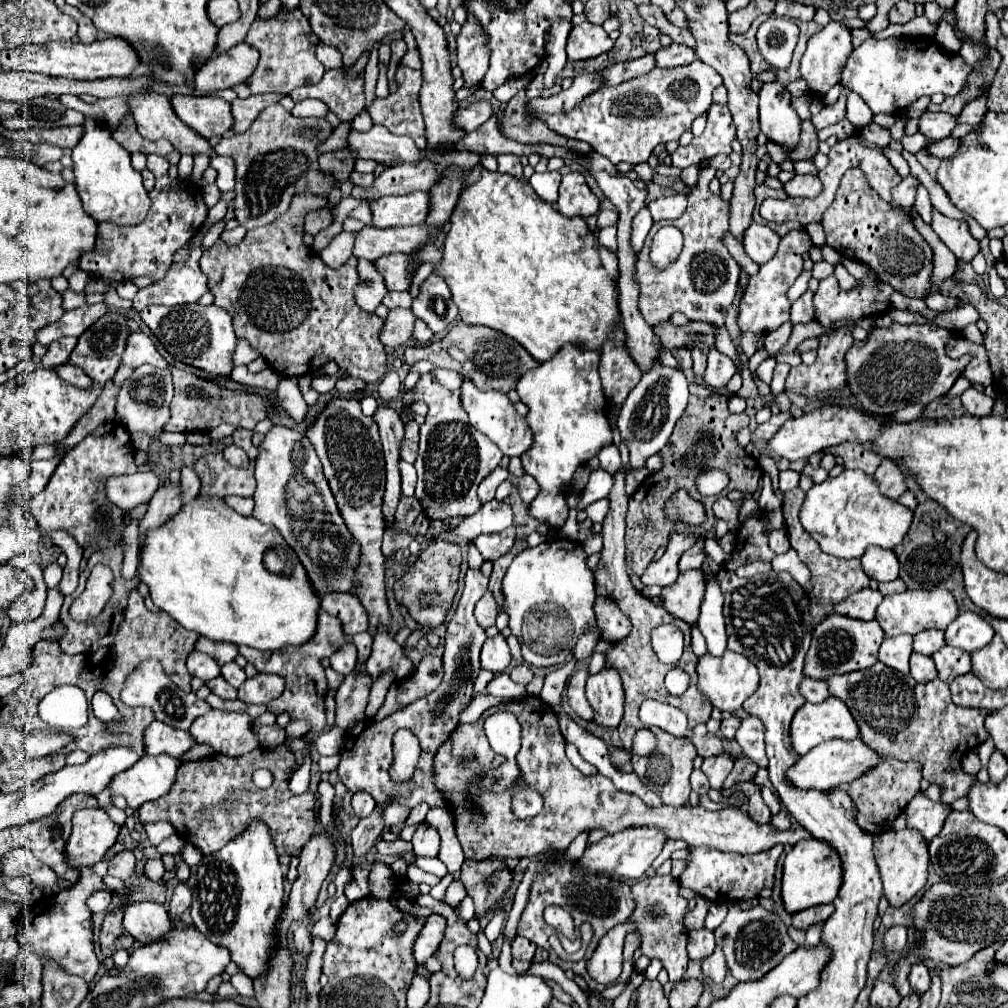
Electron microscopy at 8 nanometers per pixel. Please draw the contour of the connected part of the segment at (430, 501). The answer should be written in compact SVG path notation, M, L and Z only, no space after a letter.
M422 374L418 384L402 396L402 402L414 400L428 404L426 422L420 426L420 450L414 462L418 470L416 498L422 502L430 518L446 520L472 516L482 506L478 502L476 488L498 466L502 452L490 442L490 438L470 426L468 414L460 404L460 390L442 388L432 374Z

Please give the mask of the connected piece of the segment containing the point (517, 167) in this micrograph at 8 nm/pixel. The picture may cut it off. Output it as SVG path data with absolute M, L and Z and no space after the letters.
M496 156L498 158L498 170L504 172L504 174L510 174L514 176L516 180L524 180L524 174L522 174L522 164L520 164L520 158L518 156Z

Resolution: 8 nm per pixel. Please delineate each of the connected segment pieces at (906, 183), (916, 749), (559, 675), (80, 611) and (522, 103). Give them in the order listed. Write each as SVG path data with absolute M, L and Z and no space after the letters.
M910 174L908 178L904 178L904 180L892 190L892 204L894 204L896 208L908 210L908 208L914 204L918 186L920 186L920 182L918 182L918 178L914 178L912 174Z
M878 662L866 670L830 676L826 678L826 684L832 696L850 706L850 712L860 726L860 738L870 746L876 746L876 750L892 754L892 758L920 762L924 778L944 786L942 802L952 804L960 796L966 796L978 782L976 776L962 772L960 760L988 738L984 728L986 712L954 706L948 682L936 678L918 684L912 676L904 676Z
M570 658L558 670L550 672L544 680L544 688L540 692L540 698L546 700L550 706L562 706L562 694L564 694L566 678L576 670L576 666L578 666L578 662L574 658Z
M98 564L98 566L94 566L94 570L88 578L86 590L72 602L70 616L76 622L90 620L104 608L110 594L112 594L112 570L104 564Z
M525 90L518 92L508 102L508 106L502 114L502 120L500 120L500 130L506 138L518 140L518 142L548 142L548 144L568 146L568 148L572 148L580 154L586 154L588 150L592 150L586 142L572 140L572 138L556 134L540 118L530 118L528 116L528 106L526 106Z

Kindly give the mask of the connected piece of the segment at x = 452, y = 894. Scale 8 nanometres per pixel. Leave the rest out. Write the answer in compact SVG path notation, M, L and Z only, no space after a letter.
M452 882L452 884L448 886L448 890L446 890L446 898L444 898L444 902L448 902L448 904L454 908L458 902L462 902L464 896L466 896L464 886L462 886L460 882Z

